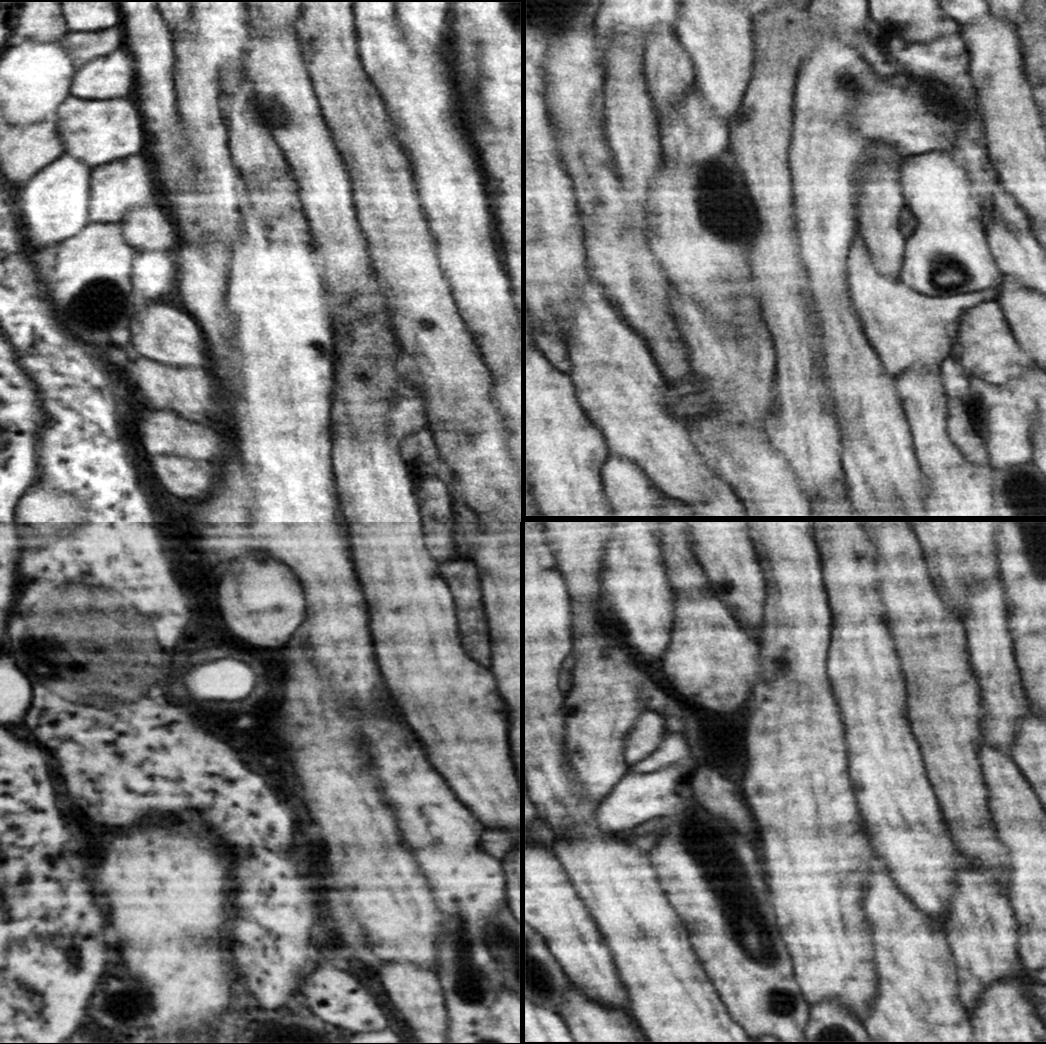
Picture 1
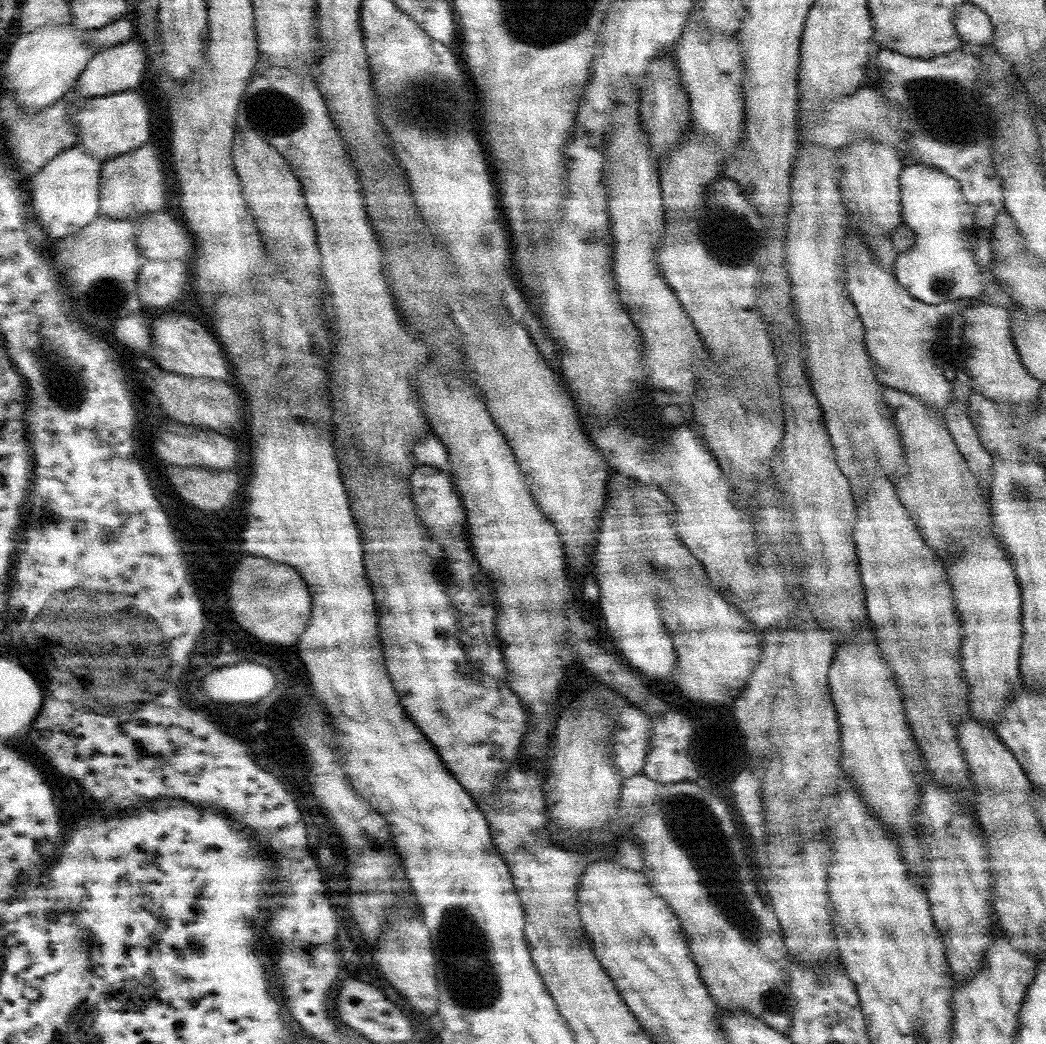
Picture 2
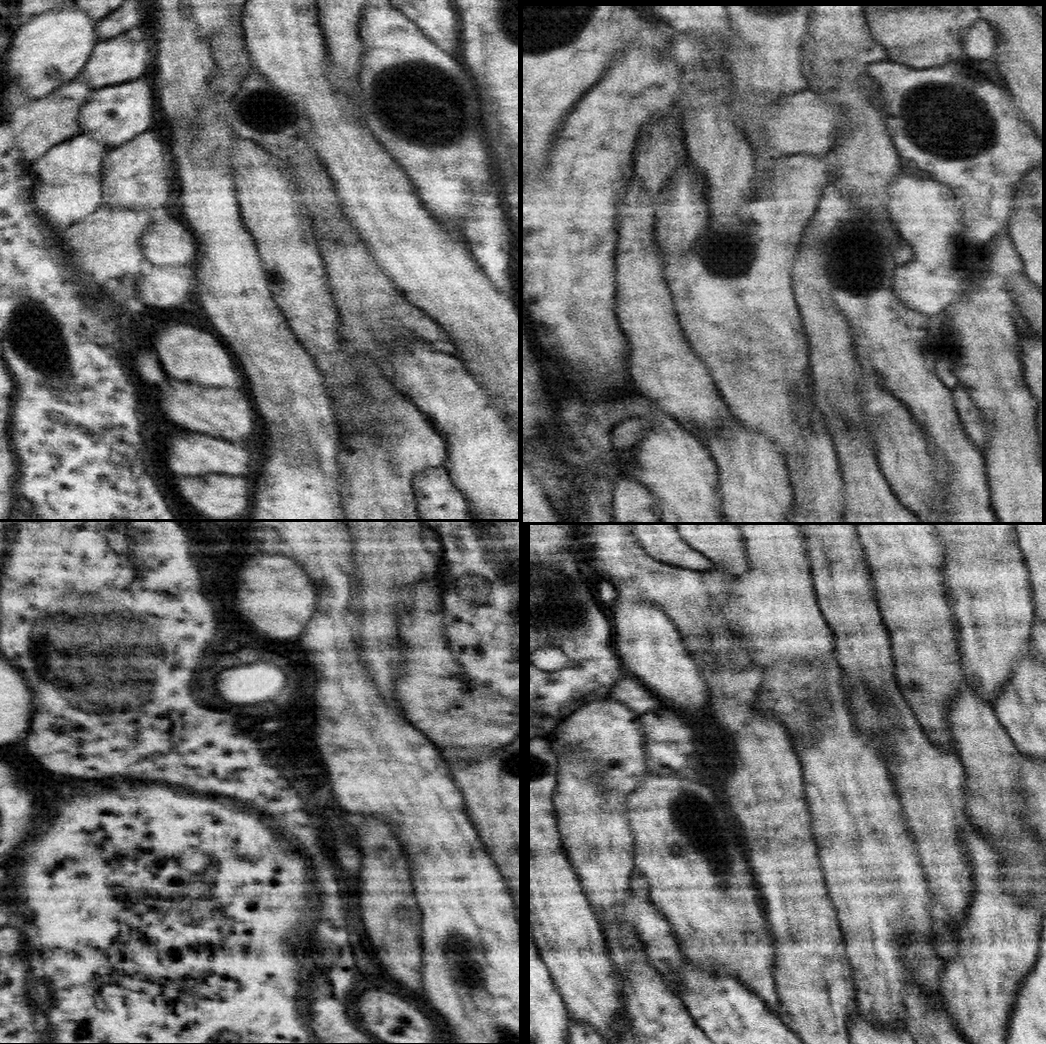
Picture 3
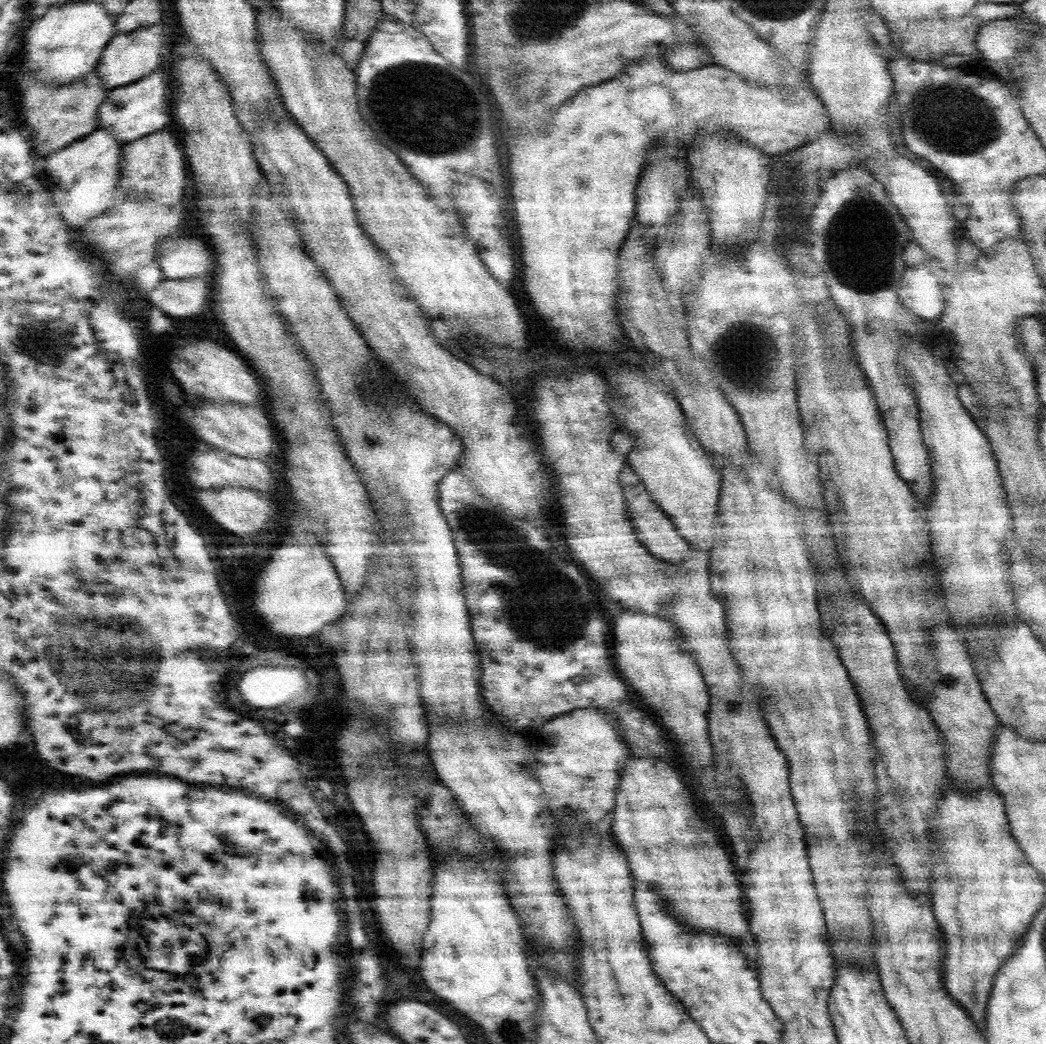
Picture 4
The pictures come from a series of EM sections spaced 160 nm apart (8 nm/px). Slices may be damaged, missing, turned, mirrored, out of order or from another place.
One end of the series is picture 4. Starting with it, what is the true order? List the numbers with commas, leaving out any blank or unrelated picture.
4, 3, 2, 1

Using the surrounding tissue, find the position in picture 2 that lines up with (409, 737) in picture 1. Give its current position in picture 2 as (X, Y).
(412, 739)

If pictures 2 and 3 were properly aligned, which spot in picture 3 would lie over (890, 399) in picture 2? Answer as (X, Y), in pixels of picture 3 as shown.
(885, 405)

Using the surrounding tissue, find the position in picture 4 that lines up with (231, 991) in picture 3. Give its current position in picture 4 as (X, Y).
(236, 992)

